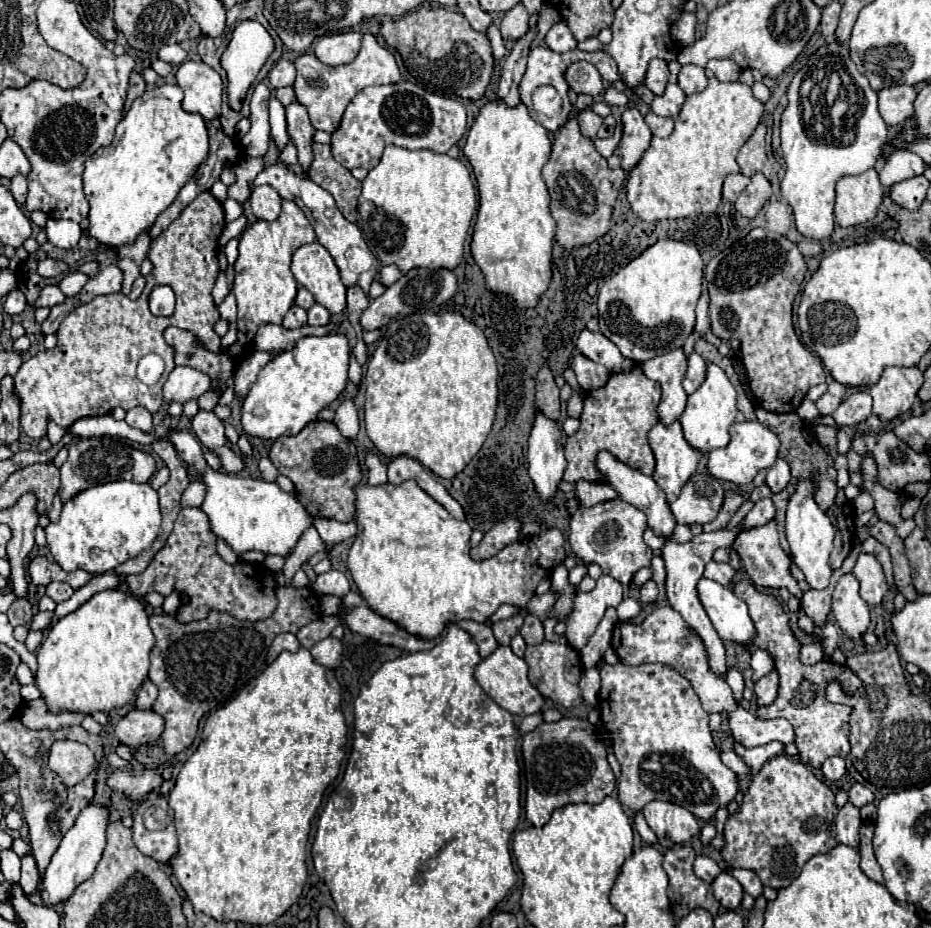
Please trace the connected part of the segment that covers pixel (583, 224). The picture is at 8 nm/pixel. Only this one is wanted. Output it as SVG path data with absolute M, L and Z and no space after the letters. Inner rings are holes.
M579 95L577 97L575 111L573 111L571 119L559 131L553 133L555 135L553 151L551 151L549 161L543 167L543 179L545 179L549 195L551 195L549 209L551 209L553 219L557 221L555 239L565 249L573 249L573 247L593 243L595 239L599 239L601 235L605 235L609 231L613 205L615 205L617 193L619 193L619 189L625 181L623 169L613 169L611 171L605 157L601 157L595 151L593 141L583 137L581 131L579 131L577 113L585 111L591 103L593 103L593 97L589 97L589 95ZM573 171L577 171L577 173L573 173ZM605 179L611 183L609 193L601 191L601 181L605 181Z

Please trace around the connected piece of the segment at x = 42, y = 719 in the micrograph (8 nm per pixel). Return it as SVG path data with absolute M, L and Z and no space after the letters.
M43 699L29 701L21 707L21 721L29 729L59 729L67 725L77 725L83 717L85 713L79 713L79 711L61 711L53 715L49 707L45 707Z

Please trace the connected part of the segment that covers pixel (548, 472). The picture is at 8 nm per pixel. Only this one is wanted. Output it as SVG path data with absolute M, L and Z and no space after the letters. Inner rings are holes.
M535 411L535 423L529 435L529 477L543 501L547 501L563 477L567 465L563 457L561 429L557 421L549 419L543 411Z

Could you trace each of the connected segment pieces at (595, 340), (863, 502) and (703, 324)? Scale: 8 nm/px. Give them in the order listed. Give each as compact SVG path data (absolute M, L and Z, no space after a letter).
M583 329L577 339L577 349L591 361L605 365L609 371L627 371L633 367L633 363L629 363L629 359L623 359L619 349L599 331L593 333L589 329Z
M861 491L859 497L853 499L853 503L855 503L855 511L857 511L857 515L861 515L861 513L873 509L873 497L871 497L867 491Z
M703 291L701 293L701 299L699 299L699 303L697 303L697 323L695 323L695 331L699 333L699 335L703 335L705 331L707 331L707 327L709 327L709 295L707 295L707 291Z

